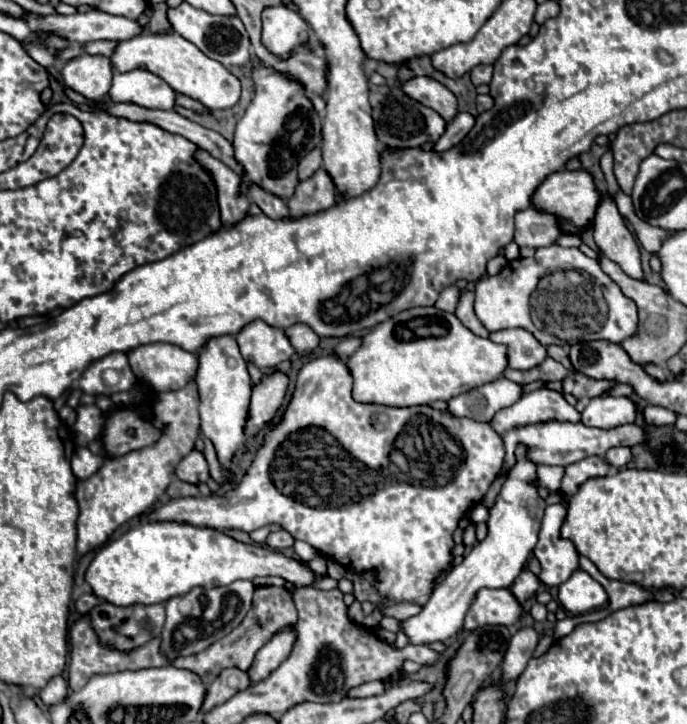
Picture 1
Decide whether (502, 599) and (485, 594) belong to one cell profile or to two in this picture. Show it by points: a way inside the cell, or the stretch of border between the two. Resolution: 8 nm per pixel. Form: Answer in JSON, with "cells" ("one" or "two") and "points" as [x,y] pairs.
{"cells":"one","points":[[501,596]]}

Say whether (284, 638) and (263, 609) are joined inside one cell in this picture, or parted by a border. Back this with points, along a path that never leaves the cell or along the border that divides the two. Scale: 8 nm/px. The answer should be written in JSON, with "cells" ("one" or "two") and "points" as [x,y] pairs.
{"cells":"two","points":[[248,672],[259,649],[262,649],[263,645],[266,645],[279,629],[282,629],[285,625],[296,624]]}

